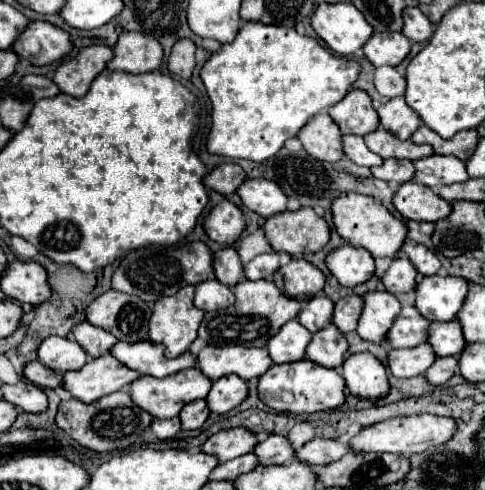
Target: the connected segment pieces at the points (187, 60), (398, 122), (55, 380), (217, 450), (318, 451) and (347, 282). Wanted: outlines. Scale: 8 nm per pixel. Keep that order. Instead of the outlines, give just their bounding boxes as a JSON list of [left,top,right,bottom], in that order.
[[168,39,196,79],[378,97,422,139],[24,361,62,389],[202,427,258,463],[296,437,350,467],[326,245,374,287]]

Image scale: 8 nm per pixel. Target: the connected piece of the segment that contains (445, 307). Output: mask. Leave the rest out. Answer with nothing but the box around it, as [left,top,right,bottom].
[414,277,468,321]

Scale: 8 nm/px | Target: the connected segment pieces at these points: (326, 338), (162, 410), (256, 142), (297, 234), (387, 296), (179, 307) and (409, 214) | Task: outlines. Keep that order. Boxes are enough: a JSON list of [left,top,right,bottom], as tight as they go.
[[306,325,348,369],[126,367,212,419],[200,23,360,161],[262,207,330,257],[356,291,400,343],[148,285,204,359],[392,181,452,223]]

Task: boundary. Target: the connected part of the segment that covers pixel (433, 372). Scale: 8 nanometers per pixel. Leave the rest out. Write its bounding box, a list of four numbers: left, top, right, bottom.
[424,357,458,387]

